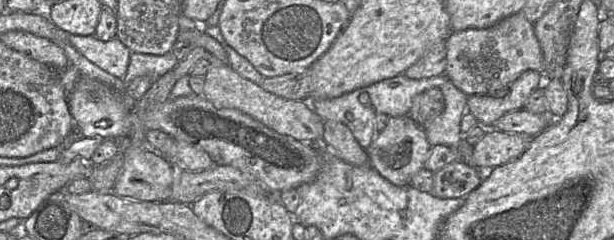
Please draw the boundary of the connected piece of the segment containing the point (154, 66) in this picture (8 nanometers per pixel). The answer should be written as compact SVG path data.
M172 50L164 55L132 52L127 73L122 79L123 83L126 87L135 78L141 76L149 76L153 81L156 81L175 67L178 62Z

